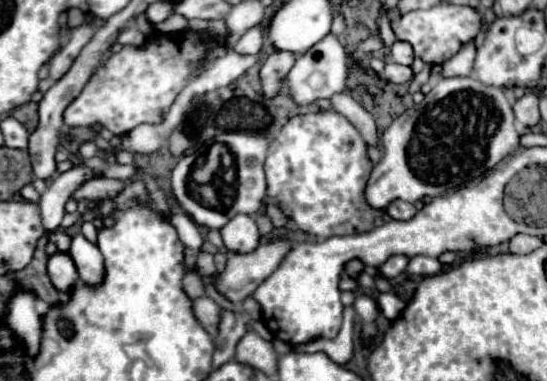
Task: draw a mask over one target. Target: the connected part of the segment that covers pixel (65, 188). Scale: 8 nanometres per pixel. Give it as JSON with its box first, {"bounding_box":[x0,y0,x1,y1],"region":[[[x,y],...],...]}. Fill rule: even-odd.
{"bounding_box":[41,165,95,233],"region":[[[75,165],[73,169],[69,169],[67,173],[61,173],[49,187],[47,191],[41,195],[41,223],[45,233],[55,233],[61,225],[63,213],[65,213],[65,203],[67,199],[87,181],[95,175],[95,171],[91,171],[89,167],[83,165]]]}

